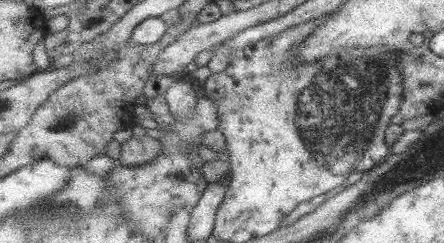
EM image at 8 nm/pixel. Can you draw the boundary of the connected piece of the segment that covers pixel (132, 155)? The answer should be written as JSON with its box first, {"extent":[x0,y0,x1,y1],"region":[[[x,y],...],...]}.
{"extent":[119,136,164,166],"region":[[[132,136],[121,144],[119,163],[125,166],[137,166],[155,162],[164,155],[164,142],[162,139]]]}

